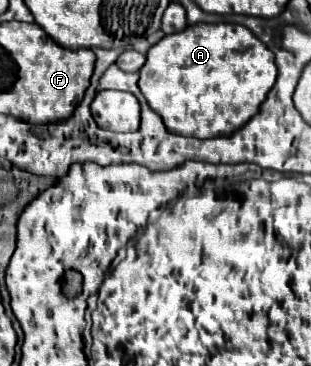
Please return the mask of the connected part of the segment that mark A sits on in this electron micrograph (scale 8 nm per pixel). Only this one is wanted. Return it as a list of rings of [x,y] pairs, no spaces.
[[[191,24],[179,34],[163,36],[147,52],[147,62],[141,68],[139,88],[147,104],[163,118],[167,130],[181,136],[215,138],[229,136],[239,130],[251,116],[257,114],[267,92],[277,78],[273,52],[239,24]]]

